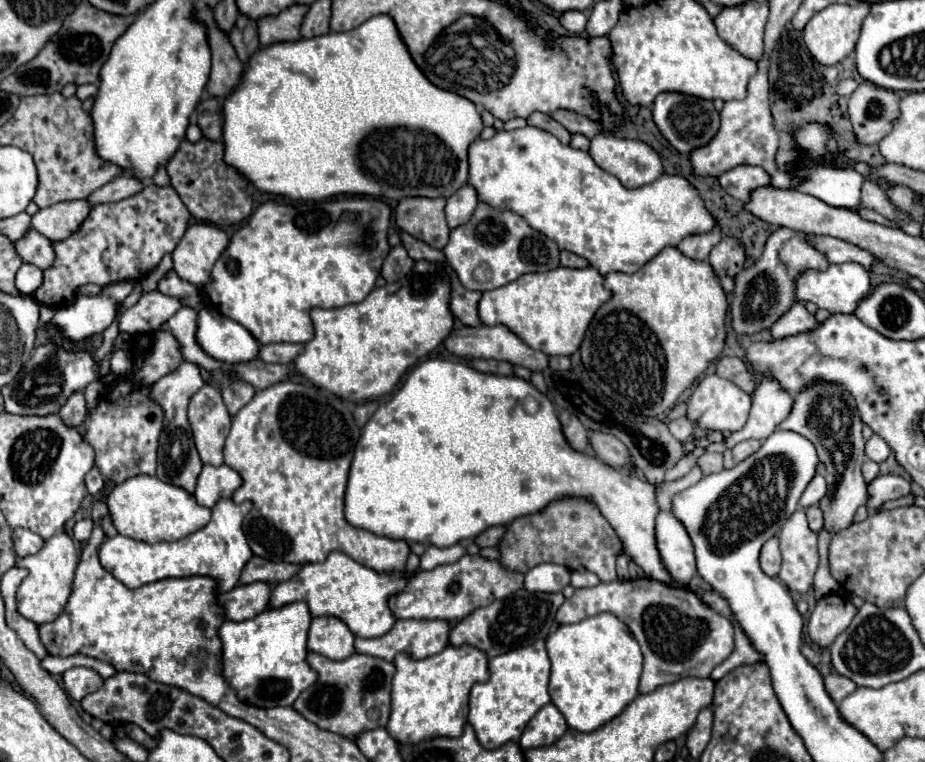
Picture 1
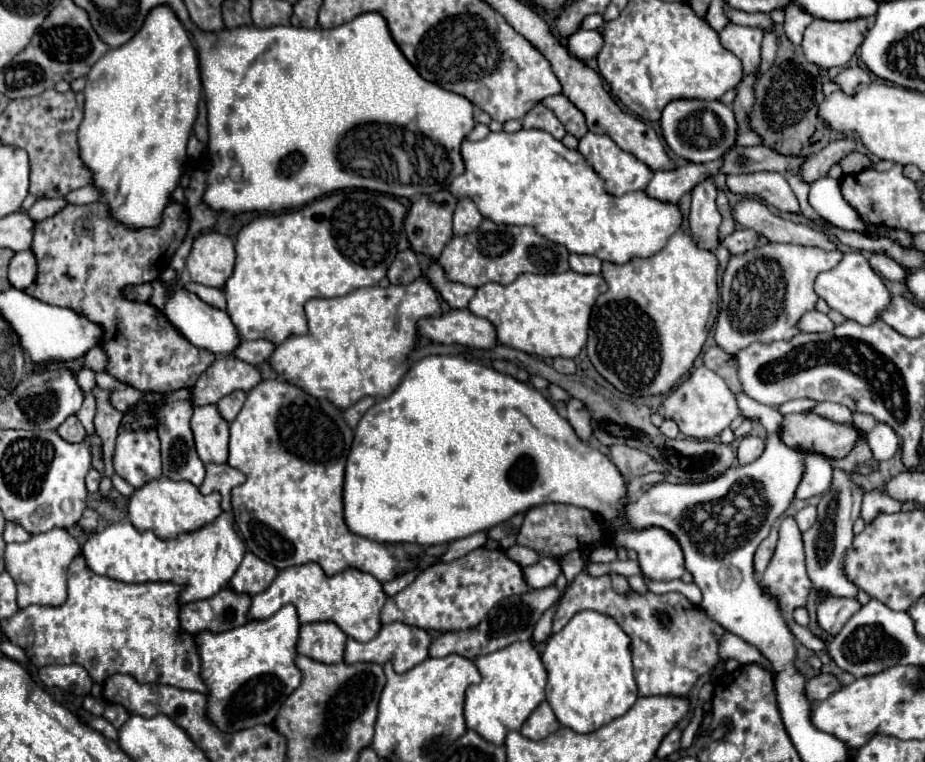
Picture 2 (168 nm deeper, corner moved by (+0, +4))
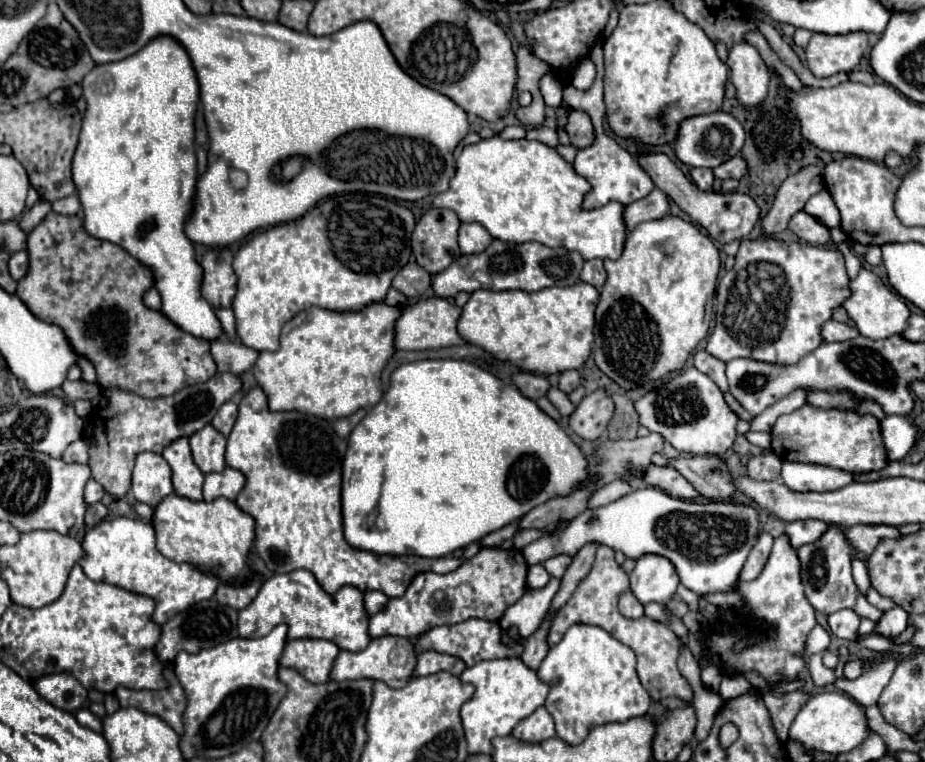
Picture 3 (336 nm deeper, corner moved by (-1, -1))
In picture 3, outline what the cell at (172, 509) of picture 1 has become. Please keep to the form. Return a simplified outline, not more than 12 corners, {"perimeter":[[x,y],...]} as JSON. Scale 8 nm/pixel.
{"perimeter":[[167,496],[159,552],[227,584],[253,576],[255,520],[227,498]]}

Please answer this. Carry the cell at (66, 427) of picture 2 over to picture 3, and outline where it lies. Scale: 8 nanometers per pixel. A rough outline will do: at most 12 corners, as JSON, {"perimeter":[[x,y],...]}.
{"perimeter":[[79,438],[65,450],[63,462],[87,464],[87,444]]}

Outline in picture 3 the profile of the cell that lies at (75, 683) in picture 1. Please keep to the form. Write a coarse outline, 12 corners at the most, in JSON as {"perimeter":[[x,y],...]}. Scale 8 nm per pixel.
{"perimeter":[[71,674],[35,682],[37,694],[65,712],[87,700]]}

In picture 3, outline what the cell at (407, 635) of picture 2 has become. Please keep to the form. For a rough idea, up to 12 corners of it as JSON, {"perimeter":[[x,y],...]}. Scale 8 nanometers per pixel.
{"perimeter":[[373,638],[339,652],[329,680],[403,688],[417,664],[407,638]]}

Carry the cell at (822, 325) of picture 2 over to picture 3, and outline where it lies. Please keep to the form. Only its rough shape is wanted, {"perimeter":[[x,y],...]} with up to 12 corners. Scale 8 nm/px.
{"perimeter":[[829,320],[821,328],[825,342],[857,338],[855,326]]}

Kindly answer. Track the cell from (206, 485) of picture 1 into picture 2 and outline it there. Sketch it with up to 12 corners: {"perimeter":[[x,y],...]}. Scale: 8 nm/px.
{"perimeter":[[208,463],[200,493],[218,491],[222,509],[233,511],[232,487],[242,485],[246,475],[238,469]]}

